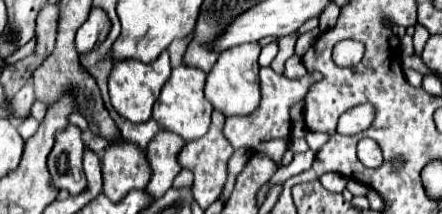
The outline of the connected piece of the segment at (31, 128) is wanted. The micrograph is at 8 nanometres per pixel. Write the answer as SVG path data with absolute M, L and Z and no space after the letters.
M28 116L22 124L18 124L18 132L20 132L20 136L22 136L22 140L28 140L36 130L38 130L38 120L34 120L32 116Z

